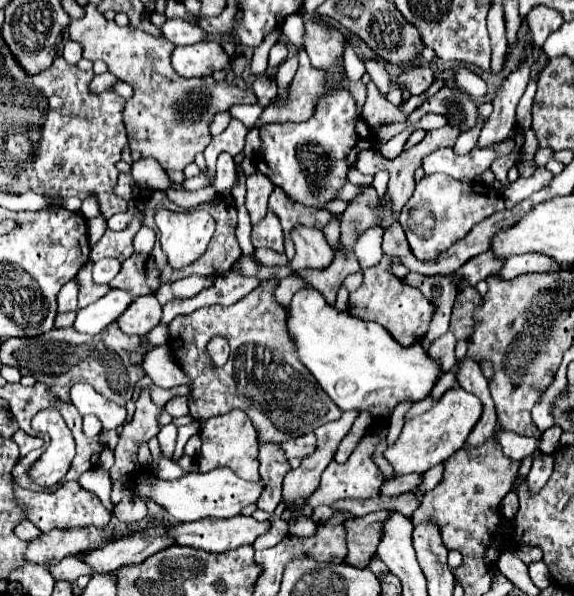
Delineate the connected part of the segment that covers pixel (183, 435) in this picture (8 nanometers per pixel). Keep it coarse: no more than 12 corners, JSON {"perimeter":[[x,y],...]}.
{"perimeter":[[198,421],[178,427],[174,457],[184,453],[186,441],[200,431]]}

